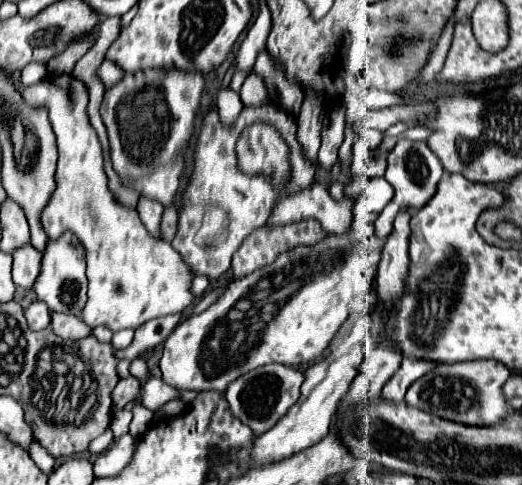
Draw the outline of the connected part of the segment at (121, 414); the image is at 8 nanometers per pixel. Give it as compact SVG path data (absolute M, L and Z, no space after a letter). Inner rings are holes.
M125 409L117 410L110 425L114 439L118 439L129 432L129 424L132 420L132 412Z

